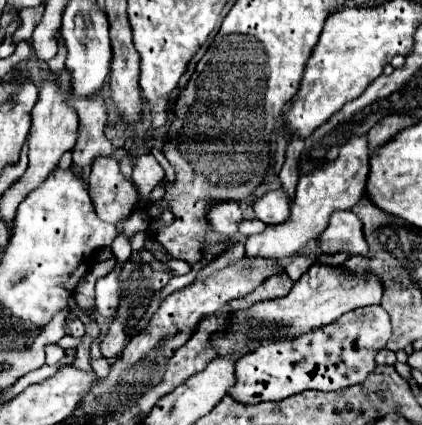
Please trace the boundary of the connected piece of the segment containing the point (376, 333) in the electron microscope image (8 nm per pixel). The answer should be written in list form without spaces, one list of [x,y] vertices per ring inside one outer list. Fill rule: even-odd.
[[[364,306],[350,310],[332,324],[308,332],[306,336],[258,348],[256,352],[250,352],[248,356],[236,360],[236,384],[226,394],[242,404],[258,404],[280,402],[310,388],[332,392],[362,384],[368,378],[368,374],[374,372],[374,358],[386,346],[388,338],[390,318],[382,306]]]

